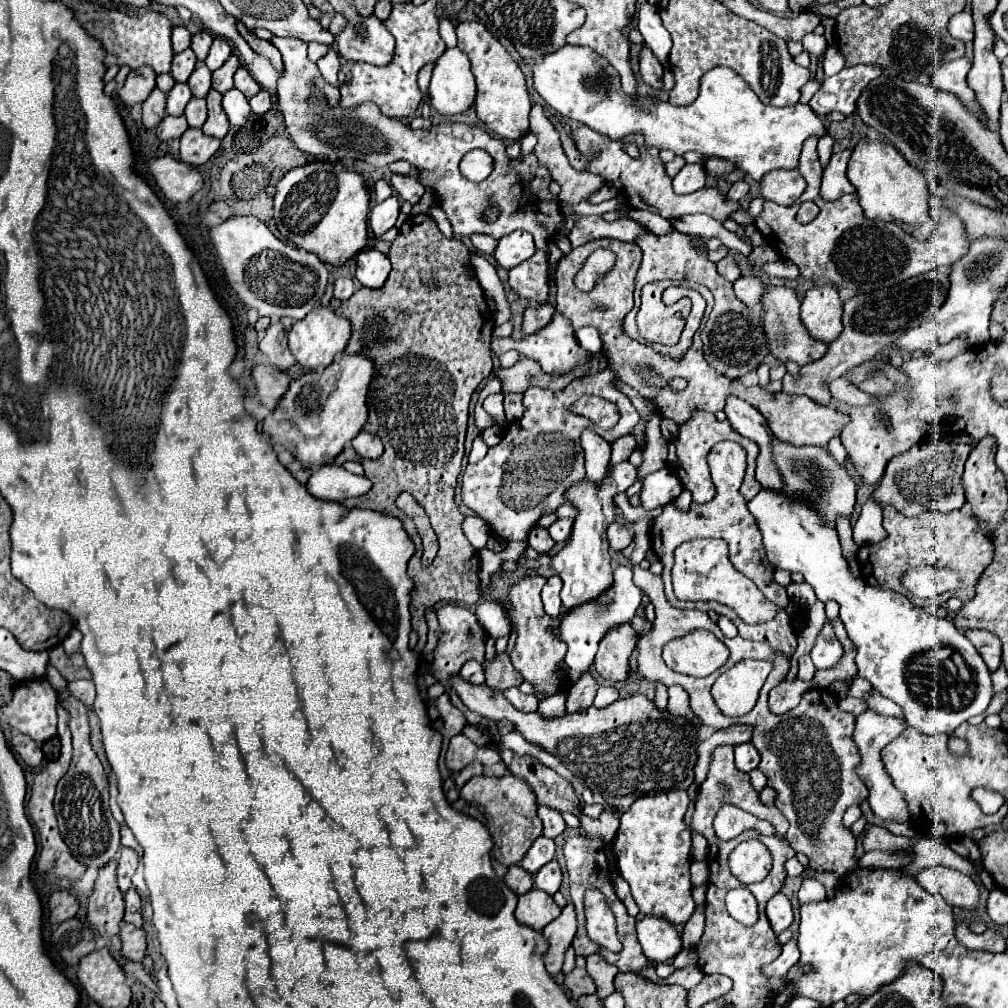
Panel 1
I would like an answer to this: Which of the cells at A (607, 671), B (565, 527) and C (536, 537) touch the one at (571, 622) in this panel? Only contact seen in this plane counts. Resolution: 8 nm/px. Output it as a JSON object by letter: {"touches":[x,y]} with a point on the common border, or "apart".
{"A":{"touches":[604,635]},"B":"apart","C":"apart"}

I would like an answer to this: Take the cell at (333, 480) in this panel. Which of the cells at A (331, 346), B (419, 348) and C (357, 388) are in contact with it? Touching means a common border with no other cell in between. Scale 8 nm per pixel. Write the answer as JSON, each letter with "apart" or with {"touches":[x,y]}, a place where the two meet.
{"A":"apart","B":{"touches":[361,494]},"C":{"touches":[321,464]}}

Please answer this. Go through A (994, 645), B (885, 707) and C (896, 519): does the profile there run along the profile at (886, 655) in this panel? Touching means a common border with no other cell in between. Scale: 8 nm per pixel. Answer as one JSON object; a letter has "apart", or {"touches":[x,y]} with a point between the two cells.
{"A":{"touches":[977,651]},"B":{"touches":[890,700]},"C":{"touches":[891,589]}}

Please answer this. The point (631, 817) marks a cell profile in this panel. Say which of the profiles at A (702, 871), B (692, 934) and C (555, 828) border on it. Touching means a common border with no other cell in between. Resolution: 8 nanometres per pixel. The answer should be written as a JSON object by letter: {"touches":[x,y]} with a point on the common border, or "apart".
{"A":{"touches":[689,875]},"B":{"touches":[690,916]},"C":"apart"}

